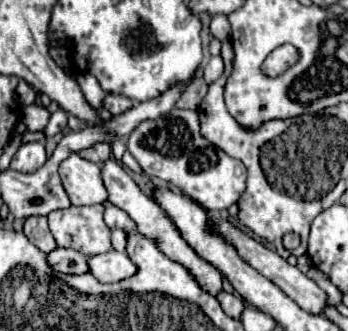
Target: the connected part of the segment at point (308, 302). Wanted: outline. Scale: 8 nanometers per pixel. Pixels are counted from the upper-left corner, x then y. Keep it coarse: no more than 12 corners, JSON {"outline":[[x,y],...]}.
{"outline":[[229,222],[215,228],[255,270],[311,314],[327,294],[277,252]]}

